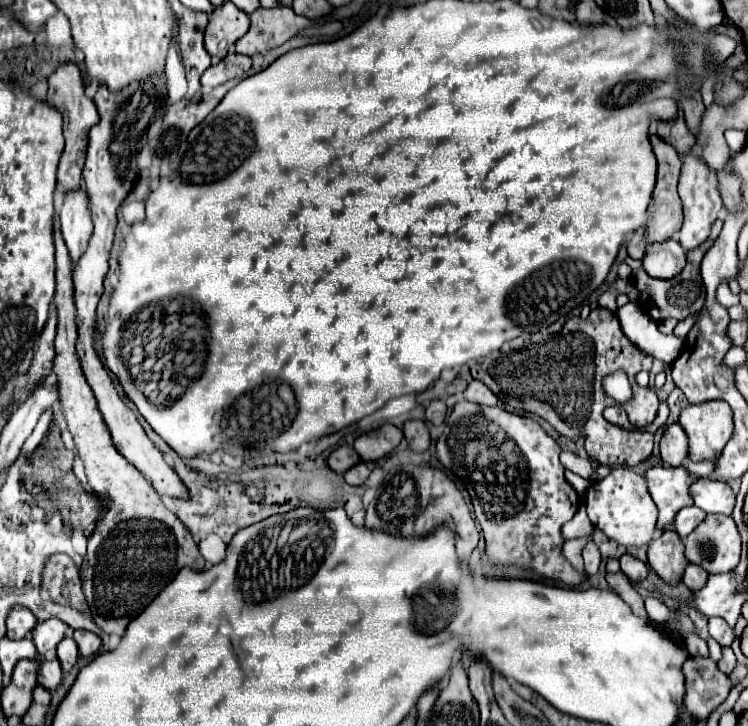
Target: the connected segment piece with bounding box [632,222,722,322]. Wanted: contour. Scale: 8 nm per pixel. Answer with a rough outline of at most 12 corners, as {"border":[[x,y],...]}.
{"border":[[718,236],[688,250],[686,268],[660,280],[632,270],[644,312],[660,322],[700,310],[700,260]]}

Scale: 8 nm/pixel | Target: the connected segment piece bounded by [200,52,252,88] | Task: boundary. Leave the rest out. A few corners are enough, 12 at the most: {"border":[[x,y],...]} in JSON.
{"border":[[230,52],[202,74],[204,88],[244,78],[252,58]]}

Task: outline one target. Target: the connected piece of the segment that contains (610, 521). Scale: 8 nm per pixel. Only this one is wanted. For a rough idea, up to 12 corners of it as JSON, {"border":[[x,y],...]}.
{"border":[[614,468],[586,492],[594,526],[648,546],[658,508],[644,476]]}

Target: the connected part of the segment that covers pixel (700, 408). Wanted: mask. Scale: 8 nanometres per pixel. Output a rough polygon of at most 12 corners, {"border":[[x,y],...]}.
{"border":[[724,400],[688,404],[690,460],[718,460],[732,432]]}

